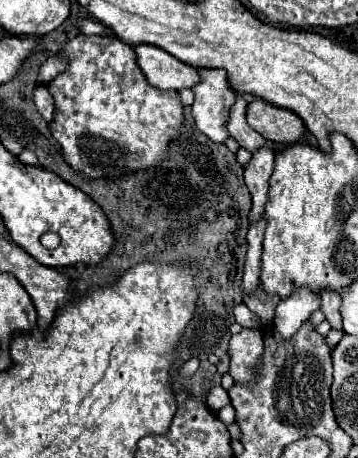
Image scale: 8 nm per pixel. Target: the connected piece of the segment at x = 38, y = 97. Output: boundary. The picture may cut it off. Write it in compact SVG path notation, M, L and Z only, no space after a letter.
M39 85L35 89L35 105L37 105L37 111L51 123L53 121L53 95L49 93L45 85Z

